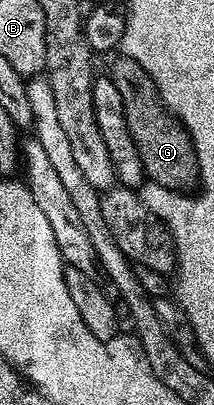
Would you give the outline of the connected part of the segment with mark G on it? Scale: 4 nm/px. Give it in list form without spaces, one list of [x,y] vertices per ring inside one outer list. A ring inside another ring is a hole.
[[[118,55],[118,60],[107,74],[115,82],[115,90],[119,90],[119,98],[123,98],[123,114],[127,126],[131,130],[131,138],[139,150],[139,158],[145,167],[145,175],[150,181],[172,192],[185,192],[198,183],[197,155],[190,138],[180,120],[161,102],[155,82],[149,77],[149,71],[130,56]]]

